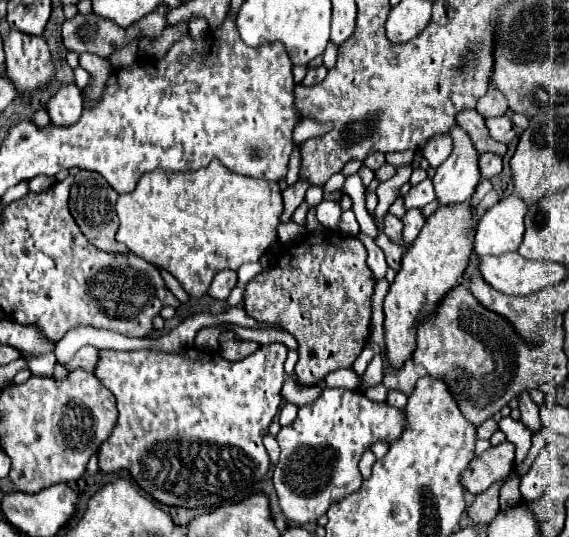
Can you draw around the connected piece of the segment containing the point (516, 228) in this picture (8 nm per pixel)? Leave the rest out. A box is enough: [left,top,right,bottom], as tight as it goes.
[473,195,527,255]

